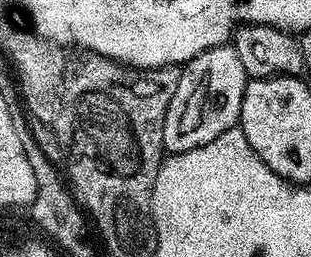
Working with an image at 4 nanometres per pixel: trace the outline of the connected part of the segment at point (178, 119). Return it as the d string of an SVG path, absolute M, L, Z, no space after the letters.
M231 43L207 49L182 66L177 92L165 115L164 150L168 154L193 151L205 143L213 143L217 135L236 128L248 80L245 67L241 67L241 59Z

